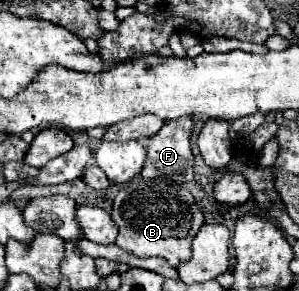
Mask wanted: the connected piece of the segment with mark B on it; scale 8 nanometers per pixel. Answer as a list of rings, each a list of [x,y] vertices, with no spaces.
[[[134,177],[130,183],[122,185],[114,197],[112,219],[118,225],[116,245],[136,257],[162,257],[174,269],[192,257],[192,239],[204,225],[204,213],[196,205],[190,185],[182,181],[166,181],[164,177]]]

